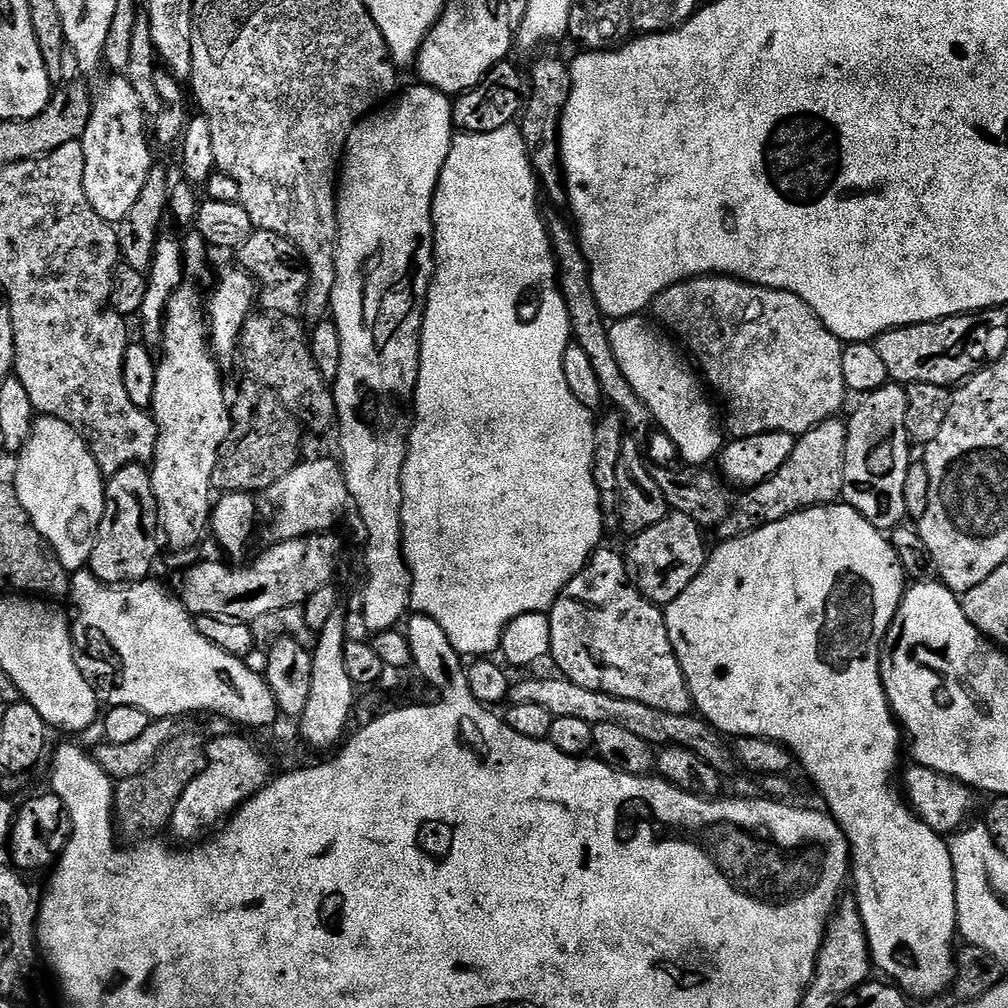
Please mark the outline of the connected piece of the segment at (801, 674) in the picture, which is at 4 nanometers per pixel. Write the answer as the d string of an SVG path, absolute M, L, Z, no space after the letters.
M837 502L823 504L821 508L807 508L790 518L782 518L782 522L763 524L755 532L748 532L745 536L717 545L716 549L711 549L708 561L704 563L698 578L694 578L694 582L690 582L690 586L686 586L686 590L682 590L682 594L678 594L678 598L674 598L674 602L670 602L663 609L666 634L670 634L670 646L674 646L678 666L682 666L684 681L692 691L695 711L725 737L753 736L773 740L783 744L792 753L795 763L804 767L805 774L816 783L817 790L824 795L824 800L828 803L827 811L837 820L848 839L852 851L850 884L851 887L856 887L854 899L864 923L873 965L879 971L881 968L889 976L885 977L909 997L936 996L939 992L948 992L954 977L952 939L957 939L958 936L954 866L952 859L948 857L948 840L930 830L926 822L918 819L915 812L909 808L901 789L892 785L892 775L900 764L902 729L886 698L886 690L880 677L880 653L904 597L906 577L891 539L881 529L866 522L866 518L858 514L858 510L854 510L849 504Z

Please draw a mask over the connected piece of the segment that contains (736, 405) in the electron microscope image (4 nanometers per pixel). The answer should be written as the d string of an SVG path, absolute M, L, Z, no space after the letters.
M699 276L696 280L684 280L662 290L650 312L661 325L664 323L669 328L667 331L673 337L684 339L683 347L696 355L703 379L709 385L716 384L728 411L727 431L732 431L735 438L767 432L785 432L799 438L822 421L833 419L844 404L844 344L822 323L818 314L794 294L747 284L745 280L734 280L731 276Z

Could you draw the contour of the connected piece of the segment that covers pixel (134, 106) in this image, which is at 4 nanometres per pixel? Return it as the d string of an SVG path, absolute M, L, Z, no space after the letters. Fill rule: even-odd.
M112 79L116 80L106 81L101 86L100 93L98 91L95 93L90 122L82 137L86 158L86 174L84 175L86 198L90 198L90 206L94 206L96 213L109 222L120 220L122 214L126 214L126 210L130 210L130 206L134 206L134 202L138 202L138 194L142 194L142 186L146 186L148 171L154 166L152 152L148 149L149 137L144 131L138 94L134 92L128 79Z

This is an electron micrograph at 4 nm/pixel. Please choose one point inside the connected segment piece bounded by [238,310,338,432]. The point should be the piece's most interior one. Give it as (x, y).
(274, 348)

